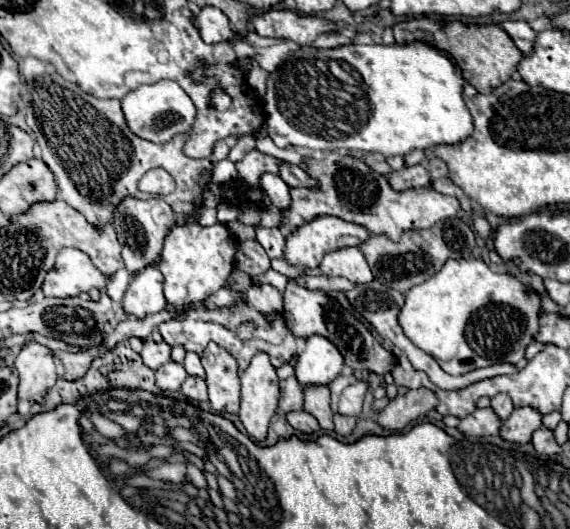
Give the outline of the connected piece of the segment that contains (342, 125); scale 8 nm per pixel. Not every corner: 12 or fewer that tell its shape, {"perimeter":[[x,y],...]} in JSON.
{"perimeter":[[425,41],[305,45],[263,97],[279,149],[395,157],[473,133]]}

